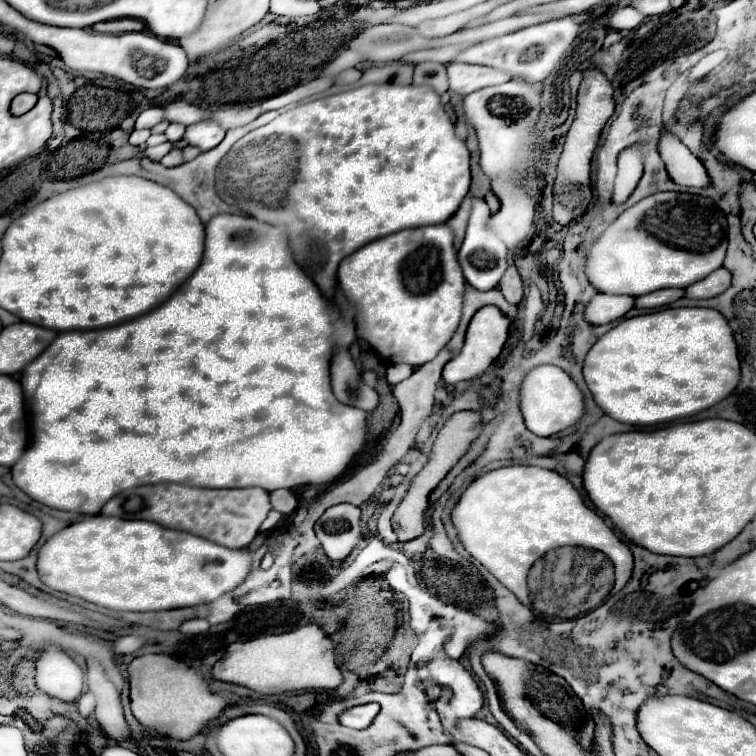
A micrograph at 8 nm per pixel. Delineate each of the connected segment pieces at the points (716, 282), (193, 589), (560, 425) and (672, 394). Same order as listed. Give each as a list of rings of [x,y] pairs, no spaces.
[[[717,268],[707,278],[685,288],[685,296],[687,298],[715,298],[723,294],[723,290],[727,290],[729,286],[731,286],[731,272],[727,272],[727,268]]]
[[[89,516],[87,520],[75,522],[55,536],[51,536],[41,548],[37,558],[37,570],[41,580],[57,590],[97,606],[111,610],[129,612],[157,612],[173,608],[201,606],[217,600],[219,596],[233,592],[251,570],[251,550],[249,548],[223,548],[207,538],[163,528],[147,520],[123,520],[115,516]]]
[[[559,366],[533,368],[521,386],[521,412],[527,428],[537,436],[553,436],[575,426],[585,416],[585,400],[573,378]]]
[[[667,308],[653,314],[621,320],[589,350],[583,366],[585,382],[595,402],[611,418],[631,426],[659,426],[691,418],[725,400],[741,380],[737,342],[729,322],[711,308]]]

